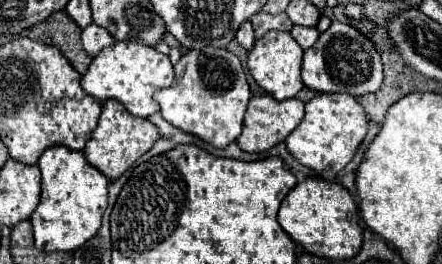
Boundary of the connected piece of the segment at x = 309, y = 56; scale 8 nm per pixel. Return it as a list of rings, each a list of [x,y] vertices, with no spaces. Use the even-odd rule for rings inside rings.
[[[332,22],[330,28],[320,34],[318,42],[304,52],[302,80],[316,92],[346,92],[352,96],[364,96],[380,88],[382,60],[376,46],[366,36],[362,36],[350,24]]]

